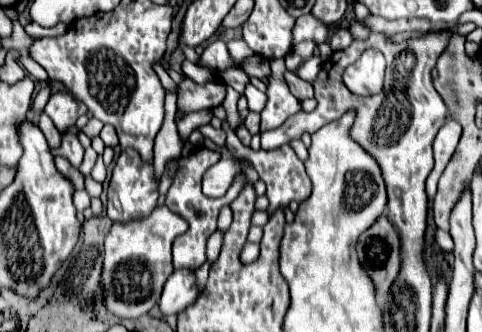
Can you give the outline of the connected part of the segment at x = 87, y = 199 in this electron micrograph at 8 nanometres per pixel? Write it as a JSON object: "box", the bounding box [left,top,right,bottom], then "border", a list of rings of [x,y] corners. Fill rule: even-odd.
{"box":[73,189,91,212],"border":[[[85,189],[75,191],[73,194],[73,204],[75,205],[77,212],[83,212],[86,208],[90,207],[91,197]]]}

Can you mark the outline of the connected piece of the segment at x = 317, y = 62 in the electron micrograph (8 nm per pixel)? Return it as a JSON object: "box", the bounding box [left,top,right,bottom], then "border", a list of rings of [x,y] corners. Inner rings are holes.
{"box":[295,57,321,81],"border":[[[309,57],[299,65],[299,69],[295,73],[297,73],[297,77],[301,77],[305,81],[311,81],[311,79],[317,77],[319,69],[321,69],[321,59],[319,57]]]}

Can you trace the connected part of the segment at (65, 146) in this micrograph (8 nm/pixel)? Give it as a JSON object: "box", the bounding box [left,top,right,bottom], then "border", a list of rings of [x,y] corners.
{"box":[53,127,83,167],"border":[[[75,127],[75,129],[71,129],[71,133],[61,135],[61,147],[53,151],[55,155],[67,157],[73,163],[73,167],[79,167],[81,161],[83,161],[83,147],[81,147],[81,143],[77,139],[77,133],[79,133],[79,129]]]}

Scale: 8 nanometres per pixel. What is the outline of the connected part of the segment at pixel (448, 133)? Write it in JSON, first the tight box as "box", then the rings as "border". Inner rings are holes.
{"box":[429,113,461,199],"border":[[[447,113],[447,121],[445,125],[439,129],[435,141],[433,141],[433,157],[435,157],[435,167],[433,171],[429,173],[429,199],[435,197],[435,191],[437,191],[437,181],[443,173],[443,169],[447,167],[457,143],[459,143],[459,137],[461,137],[461,123],[457,119],[451,117],[451,113]]]}

